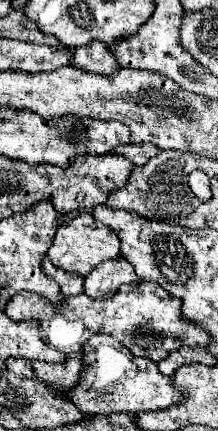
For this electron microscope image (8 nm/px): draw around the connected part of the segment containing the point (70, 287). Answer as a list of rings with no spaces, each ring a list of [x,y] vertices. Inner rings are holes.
[[[48,257],[42,261],[42,269],[44,269],[46,277],[52,277],[60,285],[60,291],[64,297],[74,297],[74,295],[80,295],[84,291],[84,279],[80,275],[62,271],[60,267],[52,265],[52,261]]]

